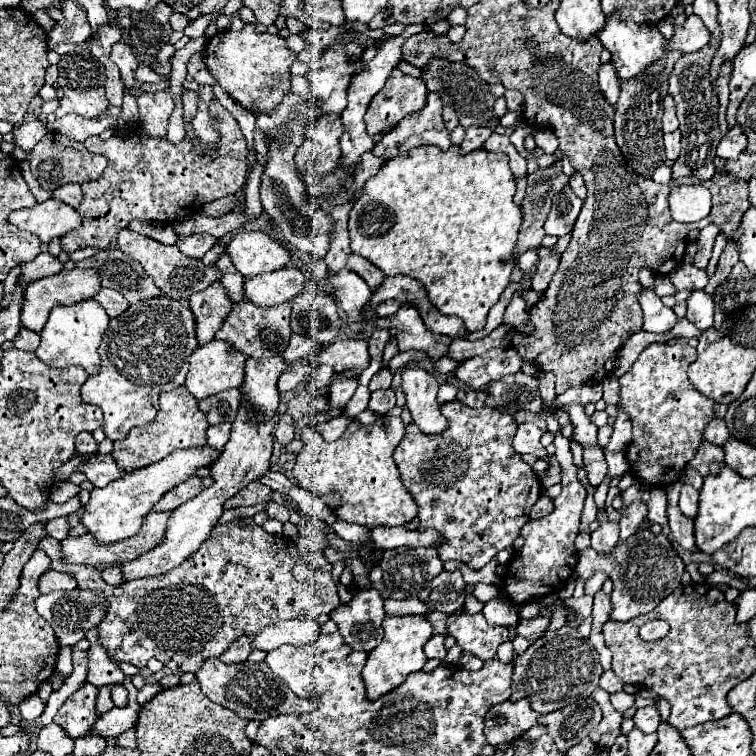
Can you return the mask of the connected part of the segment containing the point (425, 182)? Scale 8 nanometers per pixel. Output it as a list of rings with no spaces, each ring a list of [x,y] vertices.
[[[456,145],[448,147],[446,151],[442,151],[440,147],[416,147],[406,157],[386,161],[386,165],[378,171],[378,175],[374,175],[366,183],[362,197],[358,199],[358,203],[354,203],[354,207],[350,211],[350,225],[348,225],[348,233],[350,233],[350,241],[352,241],[350,247],[356,255],[366,257],[370,263],[374,263],[388,277],[410,275],[410,277],[422,281],[430,301],[438,307],[438,311],[442,315],[456,315],[464,321],[468,331],[482,331],[484,325],[486,325],[486,315],[488,315],[490,307],[498,303],[502,291],[510,285],[510,275],[512,275],[512,269],[516,265],[516,263],[510,263],[510,261],[514,257],[514,247],[516,247],[516,241],[518,241],[522,211],[512,201],[514,193],[516,193],[516,181],[514,181],[510,167],[508,167],[506,155],[502,155],[502,153],[488,153],[486,149],[478,149],[478,151],[464,155],[464,153],[460,153],[460,147],[456,147]]]

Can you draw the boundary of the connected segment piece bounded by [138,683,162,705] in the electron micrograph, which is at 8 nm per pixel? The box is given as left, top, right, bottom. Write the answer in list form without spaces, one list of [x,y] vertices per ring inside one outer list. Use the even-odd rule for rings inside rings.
[[[156,683],[156,685],[144,685],[142,689],[140,689],[140,693],[138,693],[138,703],[140,705],[144,705],[144,703],[148,703],[156,693],[160,693],[162,691],[162,685],[160,683]]]

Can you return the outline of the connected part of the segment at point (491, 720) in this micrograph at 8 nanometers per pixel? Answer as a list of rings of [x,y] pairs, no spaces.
[[[520,699],[516,703],[498,703],[486,713],[486,741],[492,747],[498,747],[500,743],[510,743],[522,737],[536,723],[538,713],[530,709],[530,703],[526,699]]]

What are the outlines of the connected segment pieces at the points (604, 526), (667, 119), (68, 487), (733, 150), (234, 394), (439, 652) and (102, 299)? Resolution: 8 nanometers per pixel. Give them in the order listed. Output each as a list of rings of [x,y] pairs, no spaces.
[[[598,509],[596,521],[600,527],[592,533],[592,547],[596,551],[610,551],[618,543],[618,523],[608,519],[606,509]]]
[[[668,95],[664,99],[664,117],[662,117],[662,129],[664,133],[672,133],[678,129],[678,119],[676,119],[676,107],[674,107],[674,101],[672,97]]]
[[[60,481],[60,483],[54,483],[52,489],[50,489],[50,501],[54,503],[66,503],[68,499],[76,497],[80,493],[80,487],[70,483],[70,481]]]
[[[736,125],[736,127],[732,127],[732,129],[724,135],[724,139],[720,141],[716,153],[718,153],[718,157],[722,157],[722,159],[738,159],[740,153],[744,153],[746,145],[748,145],[746,135],[742,133],[740,125]]]
[[[228,389],[222,391],[214,397],[206,397],[198,403],[200,411],[206,415],[210,425],[218,425],[224,421],[234,421],[236,411],[240,407],[240,391],[238,389]]]
[[[434,635],[426,647],[424,647],[424,653],[428,659],[444,659],[446,657],[446,647],[444,647],[444,637],[442,635]]]
[[[102,289],[96,297],[94,297],[110,317],[118,317],[128,309],[128,301],[124,299],[124,295],[116,289]]]

